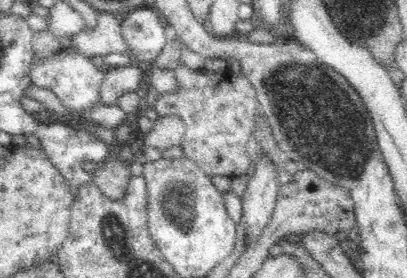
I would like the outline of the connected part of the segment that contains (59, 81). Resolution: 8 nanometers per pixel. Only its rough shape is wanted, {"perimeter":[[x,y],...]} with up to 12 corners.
{"perimeter":[[62,48],[30,80],[78,115],[99,104],[105,68]]}

